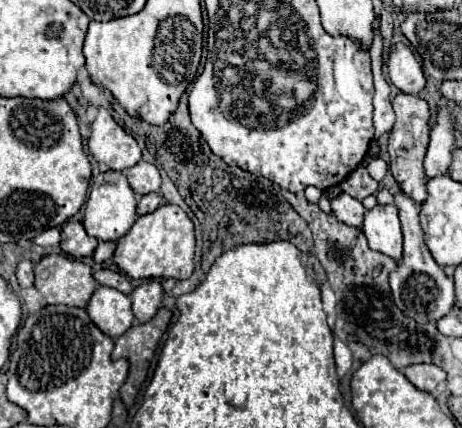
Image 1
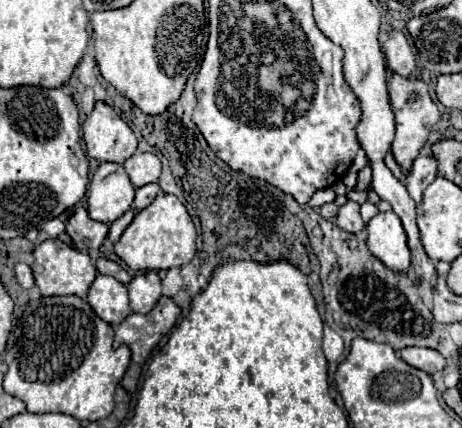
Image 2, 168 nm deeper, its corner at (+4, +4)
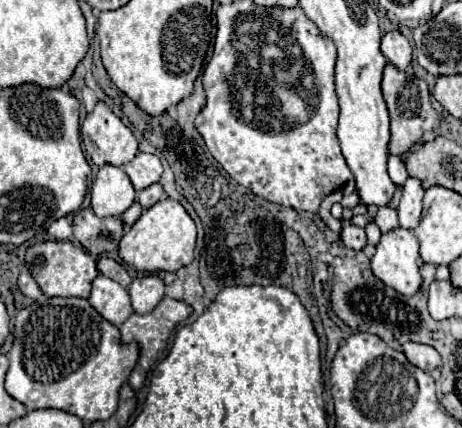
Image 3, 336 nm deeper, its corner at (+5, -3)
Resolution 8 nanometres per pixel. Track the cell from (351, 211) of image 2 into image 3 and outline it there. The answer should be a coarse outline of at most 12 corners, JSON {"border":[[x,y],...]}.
{"border":[[352,223],[342,225],[340,239],[350,249],[366,245],[366,233]]}

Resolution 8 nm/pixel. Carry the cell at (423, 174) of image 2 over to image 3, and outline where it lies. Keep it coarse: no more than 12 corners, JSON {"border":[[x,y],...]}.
{"border":[[408,177],[398,205],[400,227],[414,229],[424,187]]}

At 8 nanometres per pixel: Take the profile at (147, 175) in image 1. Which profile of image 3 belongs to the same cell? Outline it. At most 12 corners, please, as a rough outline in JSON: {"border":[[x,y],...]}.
{"border":[[138,153],[122,167],[136,191],[154,185],[162,175],[156,155]]}

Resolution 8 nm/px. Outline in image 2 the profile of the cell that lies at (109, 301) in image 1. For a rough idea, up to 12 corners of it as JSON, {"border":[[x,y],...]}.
{"border":[[97,274],[87,300],[111,326],[133,312],[127,288]]}

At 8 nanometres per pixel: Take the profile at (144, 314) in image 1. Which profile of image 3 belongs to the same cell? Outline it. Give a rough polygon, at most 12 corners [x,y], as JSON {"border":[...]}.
{"border":[[156,275],[136,277],[128,287],[138,315],[152,313],[164,297]]}

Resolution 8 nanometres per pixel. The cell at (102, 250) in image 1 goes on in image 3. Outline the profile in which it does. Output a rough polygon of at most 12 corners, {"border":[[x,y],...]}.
{"border":[[138,201],[120,217],[124,227],[134,225],[140,217],[142,207]]}

